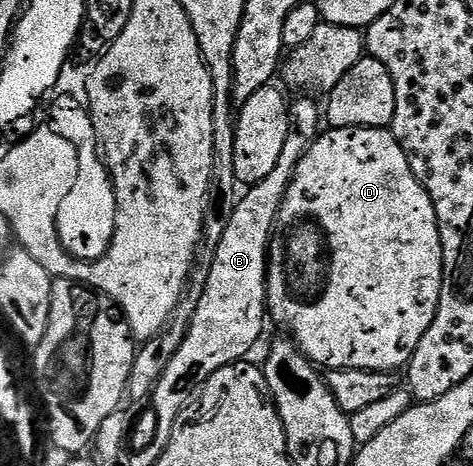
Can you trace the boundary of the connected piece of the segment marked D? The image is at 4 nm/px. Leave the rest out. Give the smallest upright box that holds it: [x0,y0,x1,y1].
[265,128,443,372]

